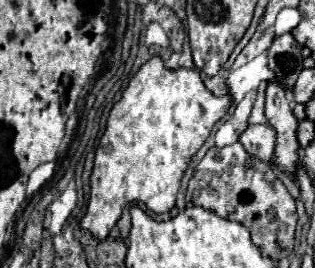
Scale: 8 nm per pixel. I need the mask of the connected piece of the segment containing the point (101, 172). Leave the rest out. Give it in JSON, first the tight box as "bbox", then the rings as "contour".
{"bbox":[80,56,232,240],"contour":[[[160,56],[142,64],[108,114],[90,176],[88,210],[80,226],[90,230],[94,238],[104,240],[130,202],[142,202],[156,214],[170,212],[190,158],[230,104],[232,96],[214,96],[194,68],[170,70]]]}

